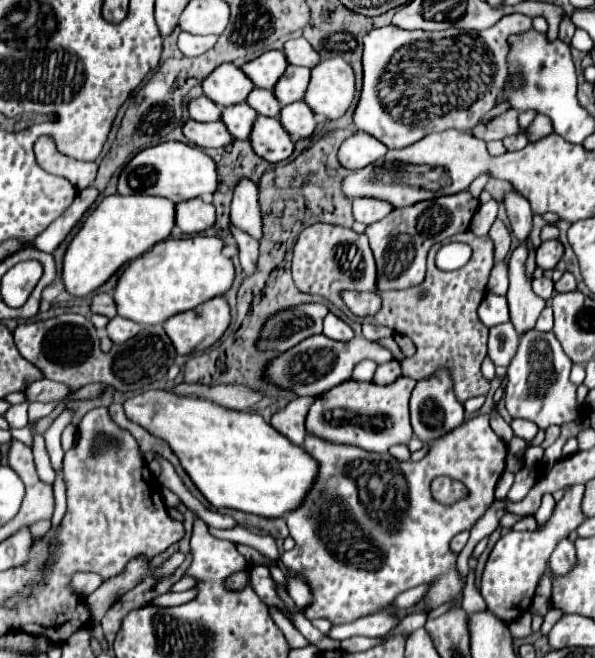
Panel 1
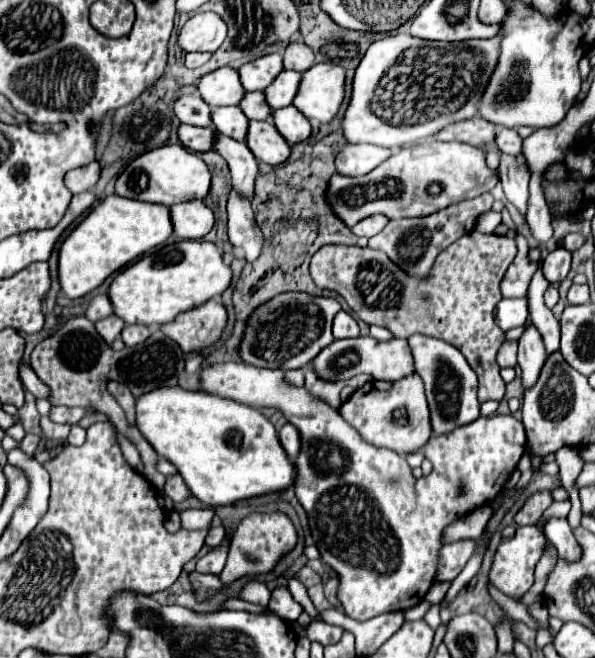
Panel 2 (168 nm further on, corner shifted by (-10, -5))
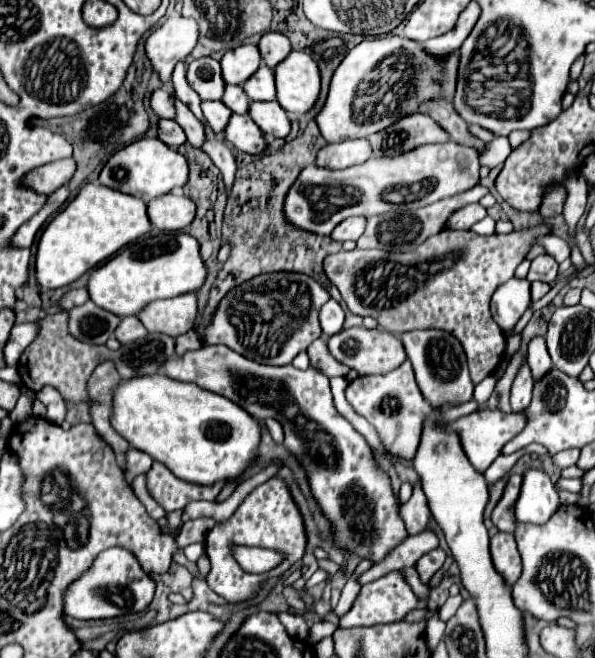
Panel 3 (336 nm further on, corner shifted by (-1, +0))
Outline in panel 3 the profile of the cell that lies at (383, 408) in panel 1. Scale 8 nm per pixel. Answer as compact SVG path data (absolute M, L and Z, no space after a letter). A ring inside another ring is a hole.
M409 359L385 375L353 379L345 389L345 397L355 409L355 413L365 417L377 429L377 435L391 457L403 461L413 459L419 445L423 421L427 415L431 415L431 407L429 403L425 403L425 397L421 395L415 383L415 375Z

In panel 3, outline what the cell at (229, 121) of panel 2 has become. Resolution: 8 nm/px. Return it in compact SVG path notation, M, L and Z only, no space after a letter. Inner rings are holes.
M203 101L201 109L203 109L203 115L205 115L209 127L215 133L221 133L225 129L225 125L229 123L231 111L221 101Z

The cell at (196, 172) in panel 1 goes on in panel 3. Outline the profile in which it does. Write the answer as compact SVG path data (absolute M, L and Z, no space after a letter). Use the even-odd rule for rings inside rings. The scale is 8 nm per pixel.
M145 137L113 153L99 173L99 183L111 189L117 189L121 193L139 197L147 203L155 197L169 193L173 187L183 187L187 183L187 175L189 175L187 161L181 153L177 153L177 149L161 143L159 139Z

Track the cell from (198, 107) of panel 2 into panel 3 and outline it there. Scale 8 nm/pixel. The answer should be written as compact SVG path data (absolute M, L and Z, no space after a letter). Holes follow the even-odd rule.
M155 89L151 95L151 109L155 111L157 117L163 119L175 119L175 107L173 107L173 97L165 89Z

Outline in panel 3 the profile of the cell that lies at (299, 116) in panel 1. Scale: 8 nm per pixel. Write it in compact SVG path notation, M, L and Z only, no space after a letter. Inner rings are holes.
M277 101L251 103L249 117L259 125L259 129L263 133L269 133L273 137L287 137L287 133L291 131L287 113L281 109L281 105Z

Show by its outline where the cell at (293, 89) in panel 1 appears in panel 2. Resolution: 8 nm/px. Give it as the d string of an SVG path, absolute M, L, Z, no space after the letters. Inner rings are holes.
M284 70L266 90L266 102L276 110L276 108L284 108L290 106L294 96L298 94L298 84L302 80L302 74L294 72L294 70Z

